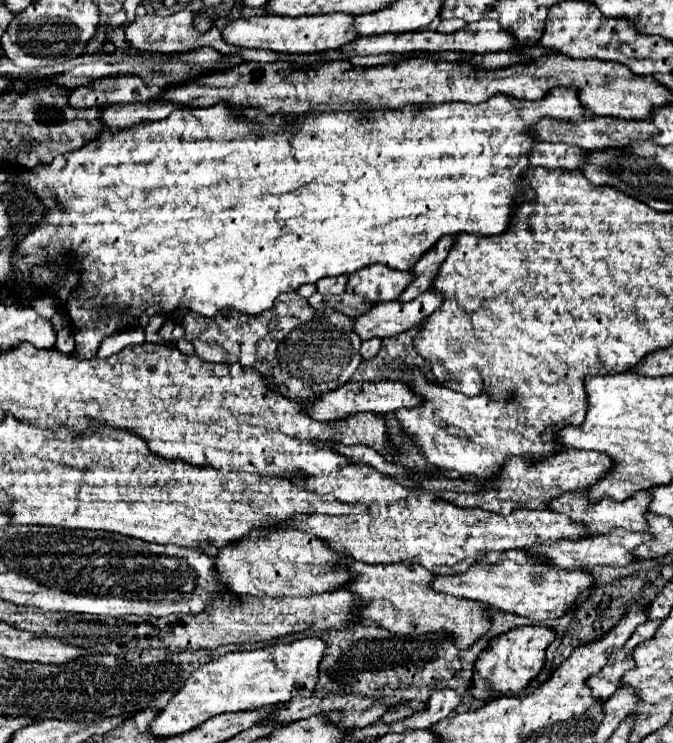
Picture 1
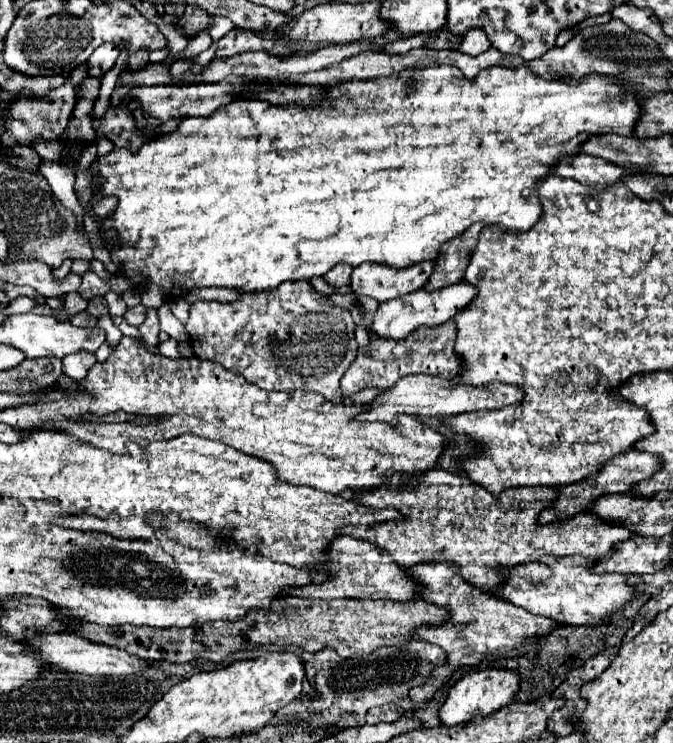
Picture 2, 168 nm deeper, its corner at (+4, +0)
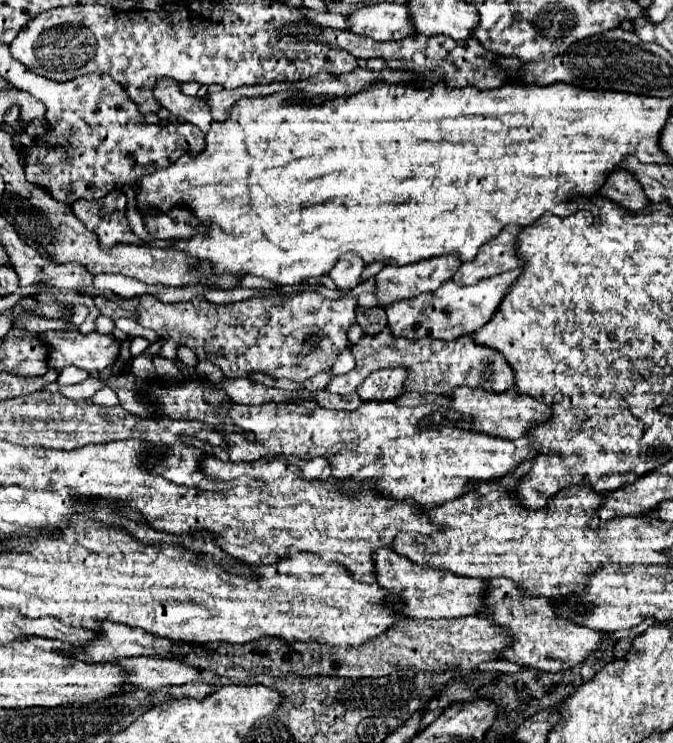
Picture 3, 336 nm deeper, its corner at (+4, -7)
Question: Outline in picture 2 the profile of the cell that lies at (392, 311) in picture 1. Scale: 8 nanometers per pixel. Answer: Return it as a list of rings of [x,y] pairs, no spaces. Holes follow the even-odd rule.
[[[459,282],[455,286],[447,286],[439,292],[427,294],[425,290],[417,290],[403,298],[381,302],[373,316],[371,332],[379,338],[403,340],[411,330],[417,330],[419,326],[439,326],[439,324],[451,320],[459,310],[463,310],[463,306],[467,306],[467,302],[471,302],[471,298],[475,298],[475,288],[465,282]]]

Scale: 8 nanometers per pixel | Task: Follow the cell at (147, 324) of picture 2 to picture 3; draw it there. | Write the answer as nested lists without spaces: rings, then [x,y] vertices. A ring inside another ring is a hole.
[[[305,291],[299,295],[273,295],[273,297],[255,297],[239,303],[229,305],[213,305],[203,297],[195,297],[185,303],[163,303],[153,295],[141,295],[139,305],[135,311],[121,309],[115,301],[105,299],[103,295],[95,297],[95,305],[99,307],[101,315],[111,317],[113,321],[119,317],[133,319],[143,327],[157,331],[163,337],[163,347],[159,355],[165,359],[173,359],[173,353],[179,345],[189,345],[199,361],[207,359],[215,363],[227,379],[249,377],[249,373],[259,371],[269,375],[271,379],[291,379],[291,381],[305,381],[321,371],[329,371],[337,355],[347,347],[347,329],[355,323],[355,307],[357,297],[341,297],[341,299],[325,299],[317,291]]]

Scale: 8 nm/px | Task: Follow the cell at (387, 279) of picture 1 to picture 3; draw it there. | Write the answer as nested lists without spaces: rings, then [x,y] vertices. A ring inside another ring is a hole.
[[[459,253],[433,257],[431,261],[419,261],[419,265],[385,265],[377,273],[377,299],[379,303],[391,305],[401,299],[411,299],[427,291],[439,289],[459,269]]]

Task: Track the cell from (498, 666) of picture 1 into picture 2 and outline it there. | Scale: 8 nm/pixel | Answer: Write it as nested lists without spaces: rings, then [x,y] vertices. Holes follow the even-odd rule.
[[[489,668],[485,672],[471,672],[471,674],[463,674],[453,688],[449,690],[449,696],[445,700],[445,704],[439,710],[439,718],[443,724],[451,726],[451,724],[461,724],[467,722],[475,716],[487,716],[493,714],[495,710],[507,706],[513,702],[515,694],[519,692],[519,684],[521,684],[521,676],[517,670],[505,670],[505,668]]]

